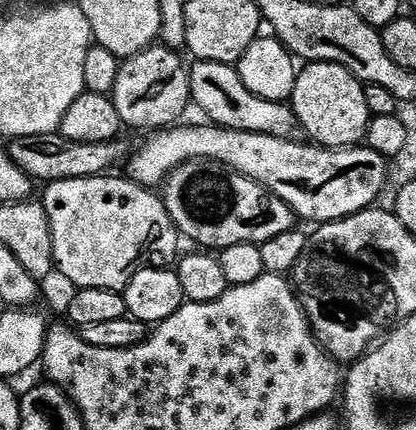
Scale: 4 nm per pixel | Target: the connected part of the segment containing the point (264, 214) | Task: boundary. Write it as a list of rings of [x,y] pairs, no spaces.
[[[189,159],[181,163],[164,184],[164,211],[174,222],[175,228],[183,231],[194,243],[199,243],[202,249],[221,249],[240,245],[241,243],[261,244],[272,241],[272,237],[280,237],[280,233],[295,230],[296,216],[294,211],[280,197],[276,197],[266,187],[261,187],[252,177],[241,175],[239,171],[231,171],[215,159]]]

